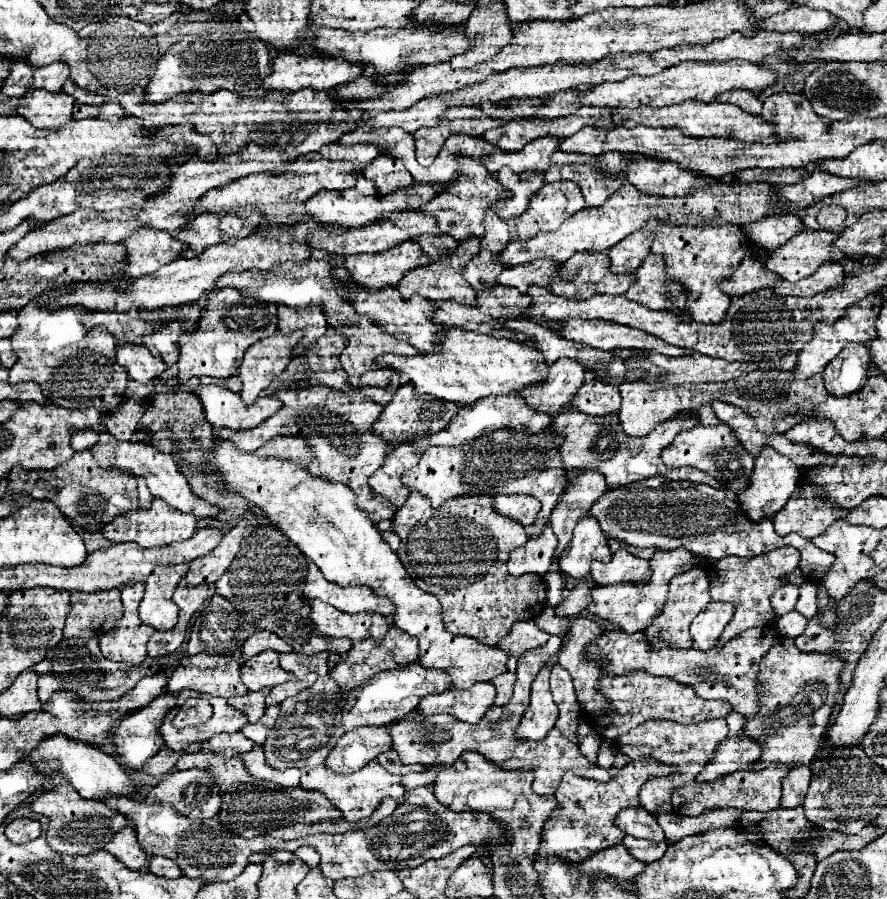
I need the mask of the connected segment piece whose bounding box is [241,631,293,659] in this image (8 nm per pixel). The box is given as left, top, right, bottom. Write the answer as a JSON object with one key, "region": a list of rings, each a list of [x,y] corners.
{"region":[[[261,631],[261,633],[255,633],[251,639],[245,641],[243,649],[241,649],[241,657],[243,659],[249,659],[249,657],[255,657],[257,653],[261,651],[267,651],[267,649],[273,649],[273,651],[279,651],[279,653],[289,653],[293,651],[291,645],[287,645],[281,637],[277,637],[275,633],[269,633],[269,631]]]}

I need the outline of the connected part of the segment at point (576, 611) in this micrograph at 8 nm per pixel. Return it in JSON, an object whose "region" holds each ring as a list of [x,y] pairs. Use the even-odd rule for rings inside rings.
{"region":[[[579,581],[579,587],[569,591],[567,597],[555,607],[557,617],[579,617],[581,611],[587,607],[589,603],[589,593],[593,589],[591,581]]]}

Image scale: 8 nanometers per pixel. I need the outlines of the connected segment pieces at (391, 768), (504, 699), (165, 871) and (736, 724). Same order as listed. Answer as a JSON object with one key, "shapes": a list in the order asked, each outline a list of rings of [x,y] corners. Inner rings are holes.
{"shapes":[[[[391,749],[391,751],[385,751],[385,753],[381,753],[381,757],[377,757],[377,761],[381,763],[381,767],[383,769],[387,769],[389,773],[393,773],[393,775],[405,775],[407,773],[420,772],[423,771],[424,766],[416,764],[416,765],[403,765],[401,763],[401,759],[399,759],[399,755]]],[[[505,673],[505,675],[495,677],[490,682],[497,689],[497,697],[495,697],[494,705],[503,706],[507,704],[512,697],[513,687],[515,685],[515,673]]],[[[151,857],[149,873],[157,875],[157,877],[165,877],[165,879],[181,877],[181,869],[177,869],[177,865],[173,865],[173,861],[169,861],[165,857]]],[[[729,713],[727,717],[727,725],[729,725],[729,735],[737,735],[737,733],[741,733],[741,725],[743,725],[743,719],[745,717],[741,717],[739,713]]]]}

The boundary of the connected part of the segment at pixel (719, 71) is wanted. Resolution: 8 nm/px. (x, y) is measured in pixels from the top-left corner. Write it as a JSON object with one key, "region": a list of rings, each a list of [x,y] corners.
{"region":[[[733,59],[725,63],[681,63],[675,67],[669,67],[653,77],[629,77],[625,81],[617,83],[601,83],[591,87],[589,91],[565,91],[565,93],[555,93],[553,97],[545,97],[545,105],[535,107],[535,117],[533,119],[557,119],[565,117],[569,113],[575,113],[579,107],[629,107],[637,109],[641,105],[649,107],[665,107],[665,105],[677,105],[687,99],[695,101],[715,101],[715,97],[723,91],[729,89],[749,89],[749,91],[759,91],[763,93],[767,87],[775,85],[777,77],[773,75],[771,69],[765,69],[761,65],[753,65],[749,61]]]}

